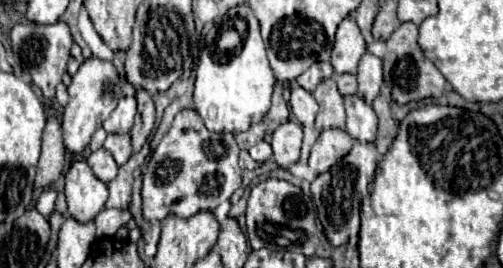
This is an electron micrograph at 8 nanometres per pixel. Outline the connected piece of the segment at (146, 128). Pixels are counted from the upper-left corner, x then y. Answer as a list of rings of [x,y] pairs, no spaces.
[[[138,90],[136,100],[138,100],[138,114],[136,114],[136,122],[130,130],[134,154],[140,152],[140,148],[144,146],[144,142],[148,140],[148,136],[154,128],[154,100],[152,100],[152,96],[146,90]]]

